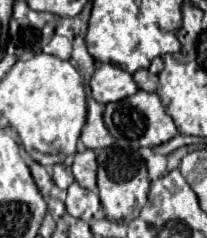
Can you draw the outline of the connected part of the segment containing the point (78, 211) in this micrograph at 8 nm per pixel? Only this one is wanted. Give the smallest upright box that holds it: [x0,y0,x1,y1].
[64,182,100,222]

